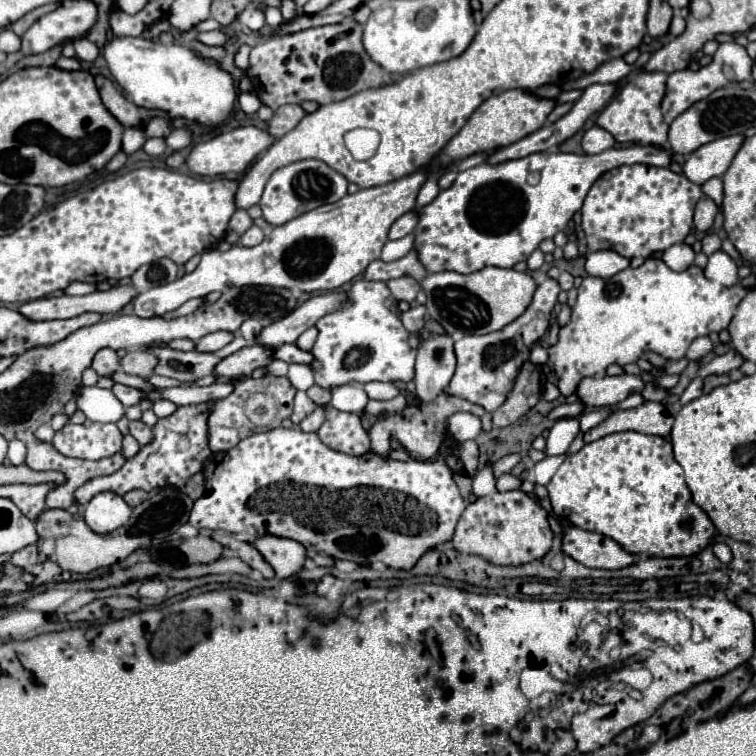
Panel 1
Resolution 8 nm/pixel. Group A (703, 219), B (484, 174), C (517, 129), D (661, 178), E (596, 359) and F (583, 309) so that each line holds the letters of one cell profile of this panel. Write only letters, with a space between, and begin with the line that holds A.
A
B
C
D
E F

